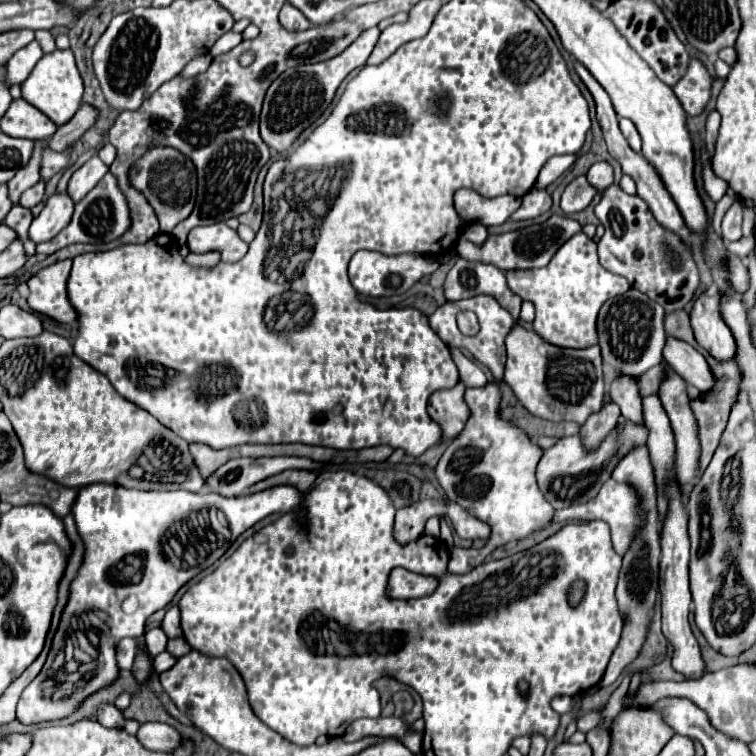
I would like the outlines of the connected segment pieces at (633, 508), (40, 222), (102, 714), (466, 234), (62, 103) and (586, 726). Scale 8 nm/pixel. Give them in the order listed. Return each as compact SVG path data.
M610 480L590 504L564 508L556 512L554 520L604 520L612 532L612 546L622 556L630 544L630 532L634 532L634 524L638 524L638 500L634 500L634 492L630 492L626 484Z
M68 194L50 196L46 200L44 210L32 220L30 230L28 230L28 238L34 244L52 240L56 234L60 234L70 224L72 212L74 212L74 202L70 200Z
M104 702L96 708L96 720L108 728L122 728L124 726L122 712L114 704L108 704L108 702Z
M470 224L464 232L462 232L462 238L468 238L476 244L482 244L486 240L486 226L482 224Z
M54 50L52 54L42 56L22 84L22 98L28 100L32 106L36 106L40 112L44 112L56 126L66 124L74 116L78 104L82 104L82 94L84 94L84 82L76 68L72 50Z
M591 712L582 716L578 719L578 730L580 730L580 732L584 732L584 734L586 734L586 732L590 732L592 728L596 728L596 726L598 726L599 718L600 712L597 714L596 712Z

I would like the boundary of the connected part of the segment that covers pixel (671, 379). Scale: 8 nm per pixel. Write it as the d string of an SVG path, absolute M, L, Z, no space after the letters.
M666 366L666 380L660 386L660 400L662 406L670 418L674 440L676 440L676 458L674 458L674 470L678 472L678 482L684 486L686 482L700 476L698 472L698 432L696 432L696 420L690 412L690 398L686 394L686 382L678 378L676 372L672 372L670 366Z

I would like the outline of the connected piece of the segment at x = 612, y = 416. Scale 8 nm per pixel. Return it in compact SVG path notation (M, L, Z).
M612 402L604 404L598 412L590 414L590 418L582 424L582 430L580 430L584 444L588 448L598 446L602 436L606 436L606 432L610 432L610 428L616 426L618 418L620 418L620 408L618 404L612 404Z

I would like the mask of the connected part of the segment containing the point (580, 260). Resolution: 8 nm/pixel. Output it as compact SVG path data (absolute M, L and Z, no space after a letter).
M584 232L570 238L546 268L514 270L506 274L506 280L515 294L534 304L534 330L546 342L562 348L588 348L596 344L596 314L600 304L630 288L624 278L606 272L598 264L596 244Z

